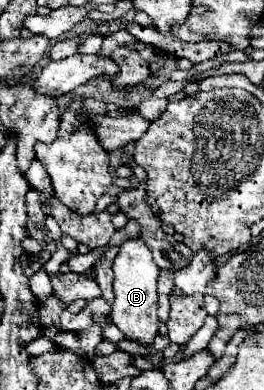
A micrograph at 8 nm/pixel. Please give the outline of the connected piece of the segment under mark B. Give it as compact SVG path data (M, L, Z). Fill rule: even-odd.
M141 237L127 239L125 243L119 245L119 253L113 259L113 273L115 273L115 281L113 281L115 301L111 311L113 323L125 333L127 339L133 339L141 345L151 345L159 329L159 317L157 317L159 269L153 263L149 247L145 245L145 241L141 241Z

